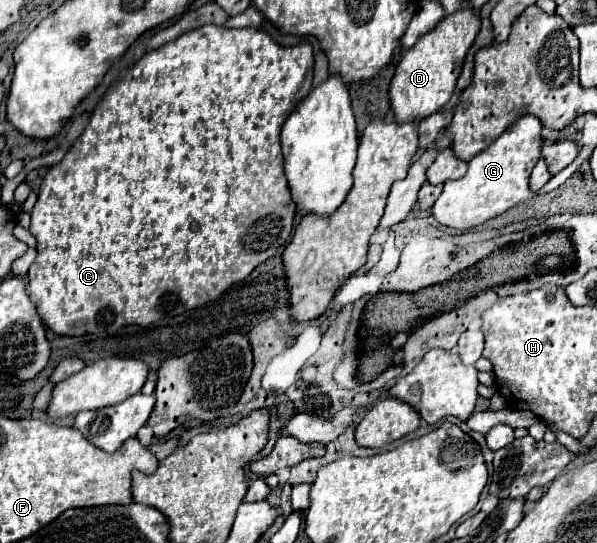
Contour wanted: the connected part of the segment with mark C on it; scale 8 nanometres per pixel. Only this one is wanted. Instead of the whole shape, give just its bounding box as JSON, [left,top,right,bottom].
[27,25,313,335]

